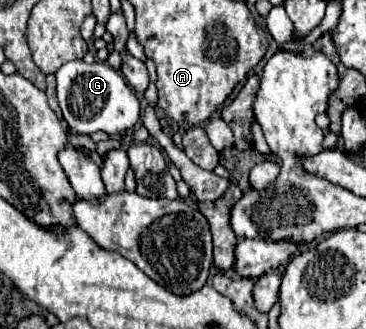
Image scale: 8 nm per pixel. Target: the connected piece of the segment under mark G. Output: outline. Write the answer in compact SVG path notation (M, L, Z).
M68 61L56 71L58 83L58 103L64 113L66 123L76 129L80 135L94 131L104 131L108 135L130 131L140 119L140 103L126 83L120 71L112 69L108 63L94 61L92 65L84 61Z

